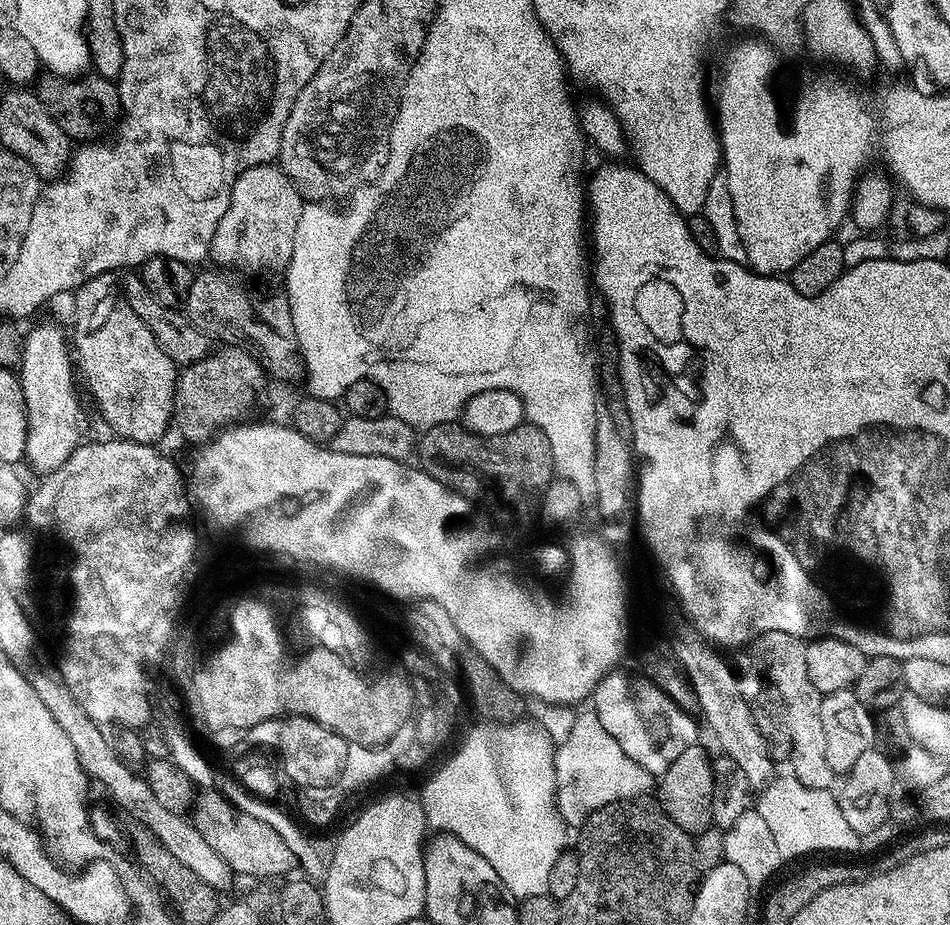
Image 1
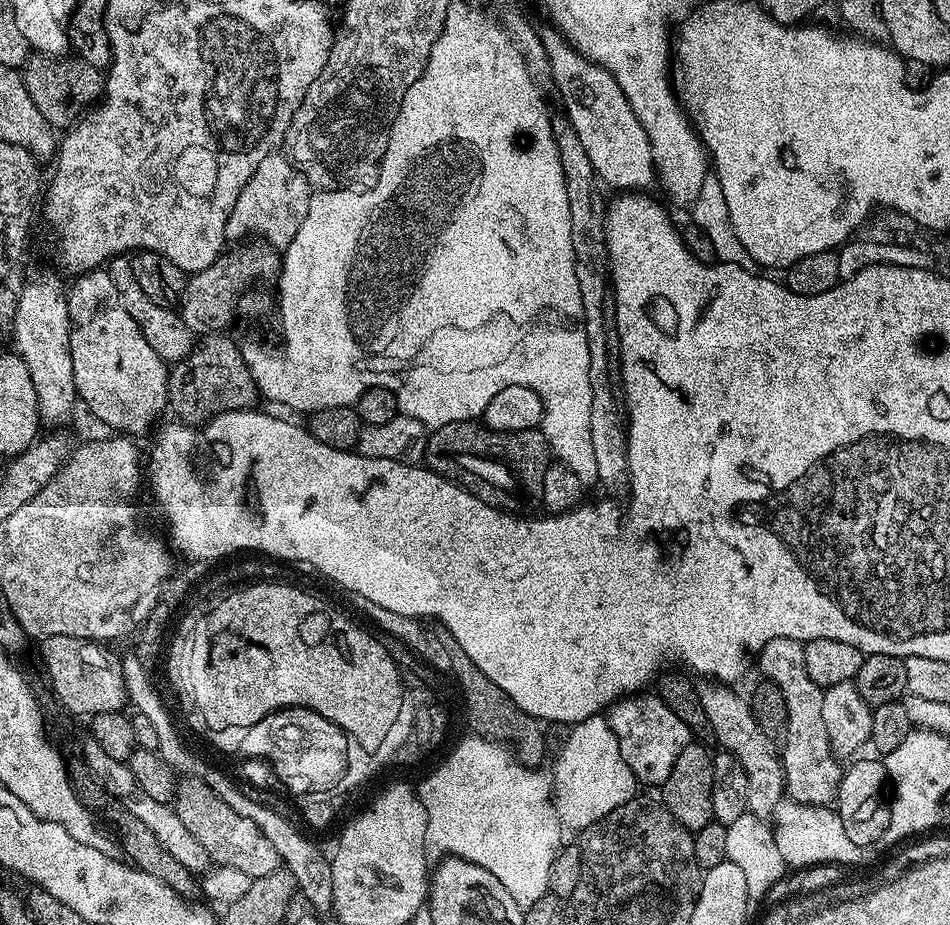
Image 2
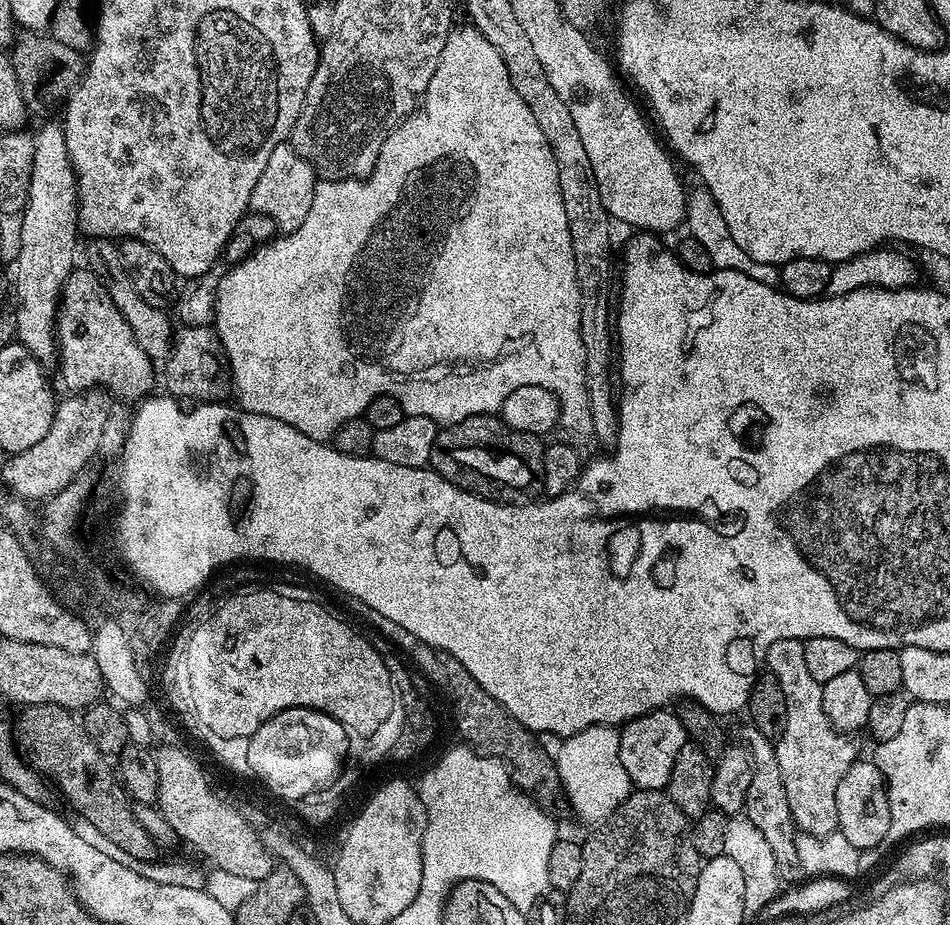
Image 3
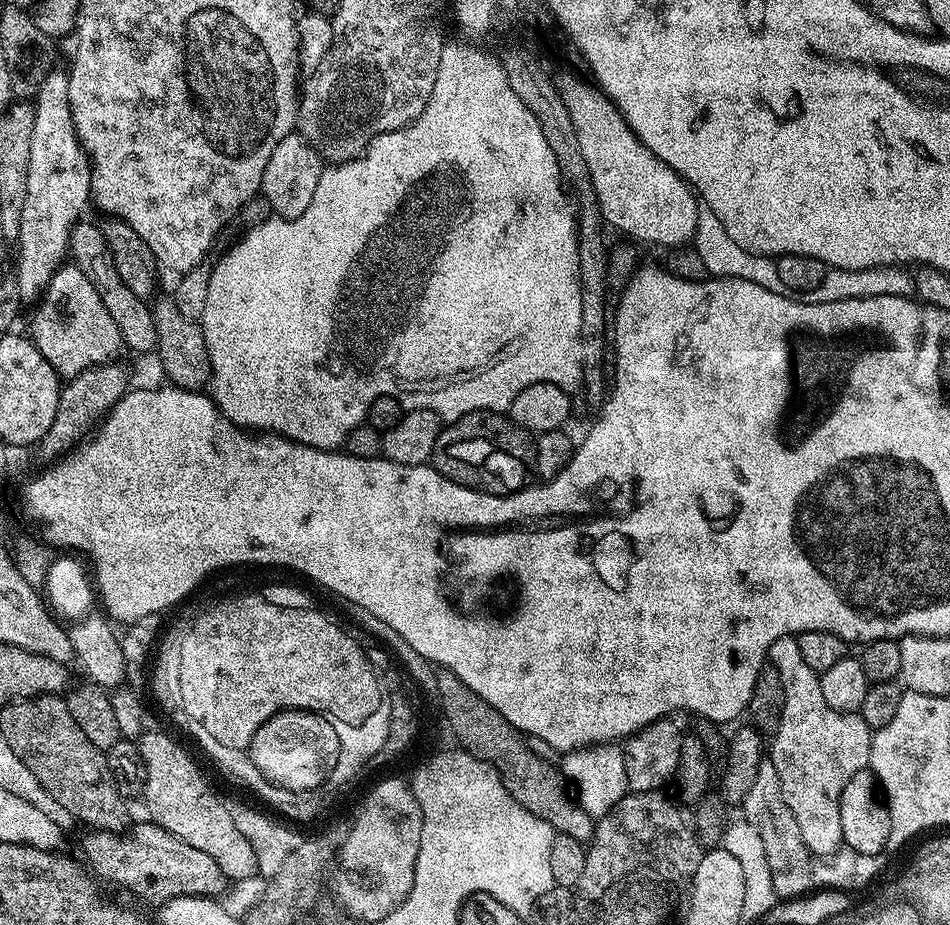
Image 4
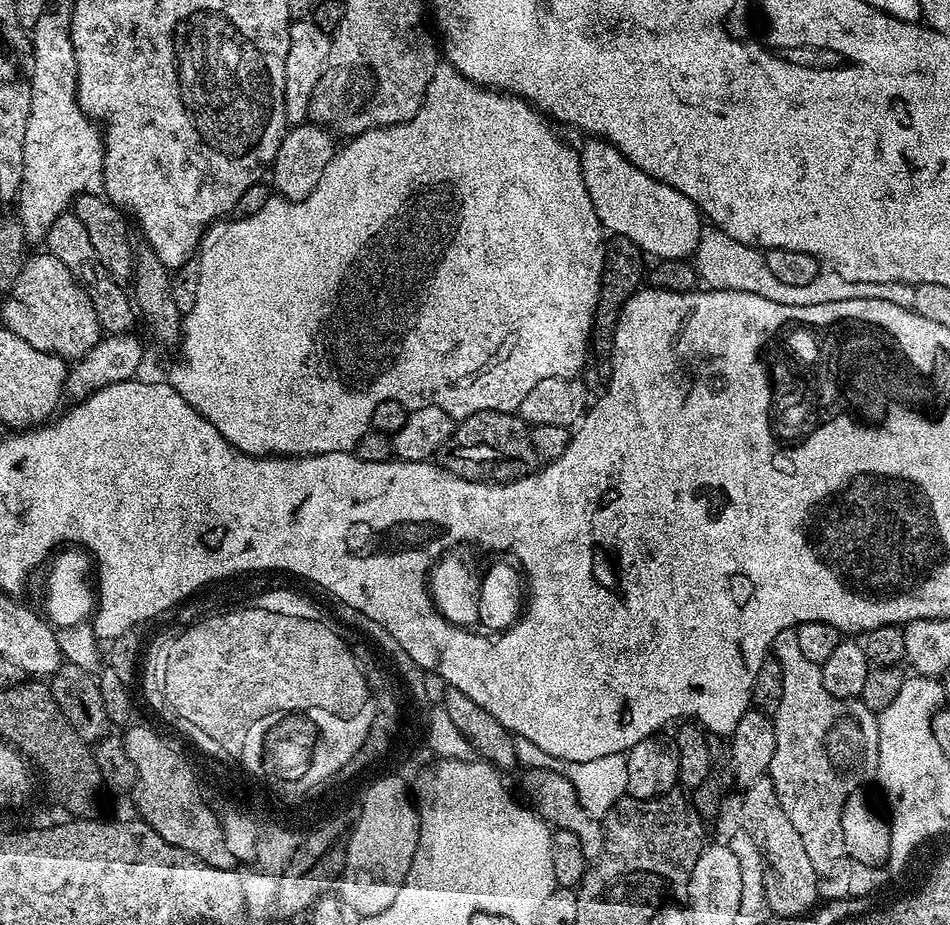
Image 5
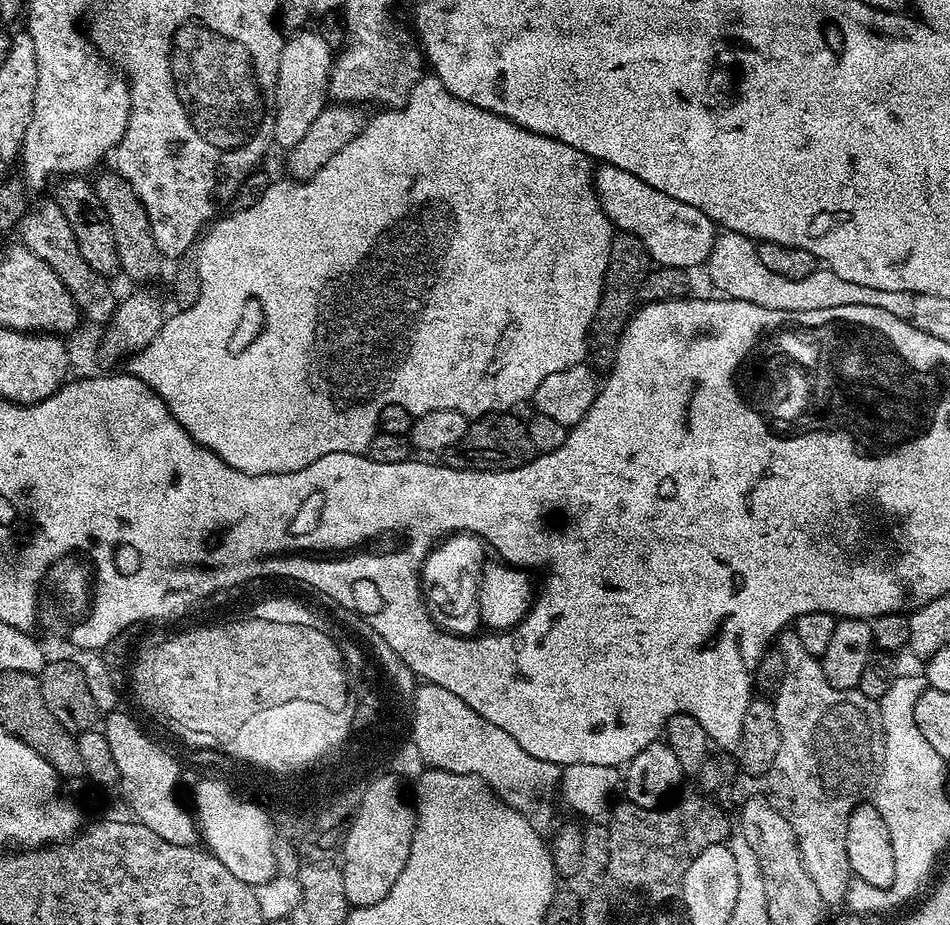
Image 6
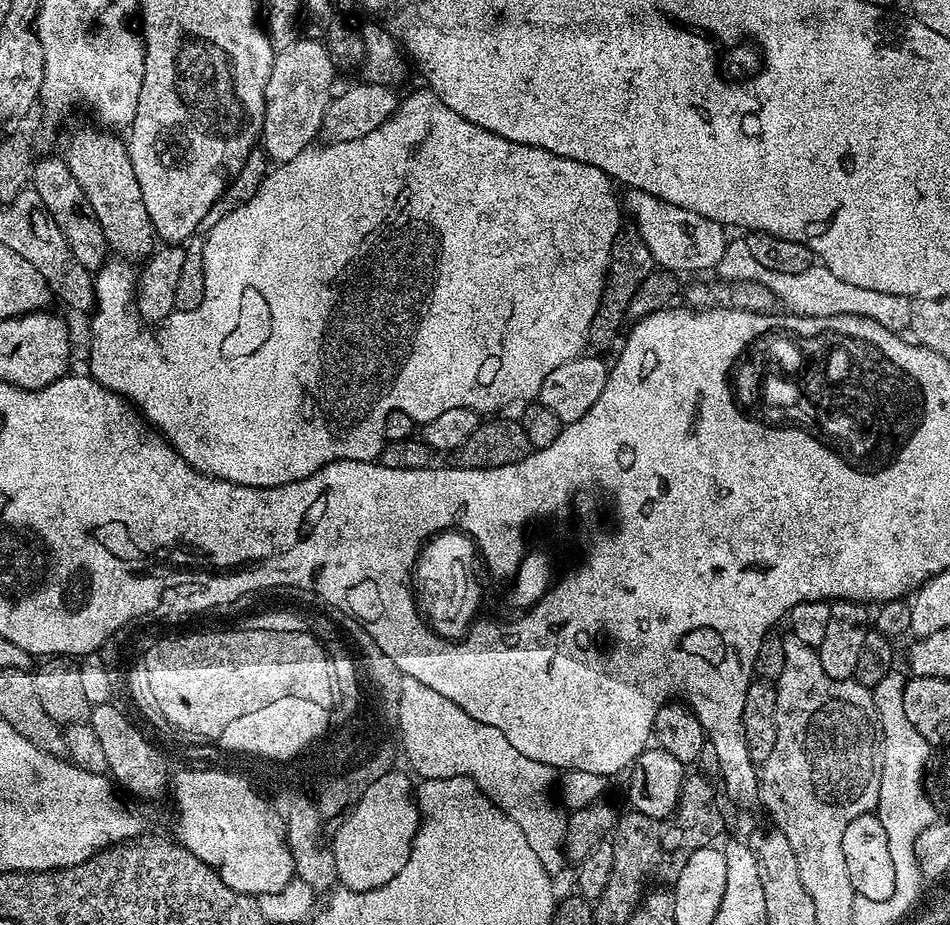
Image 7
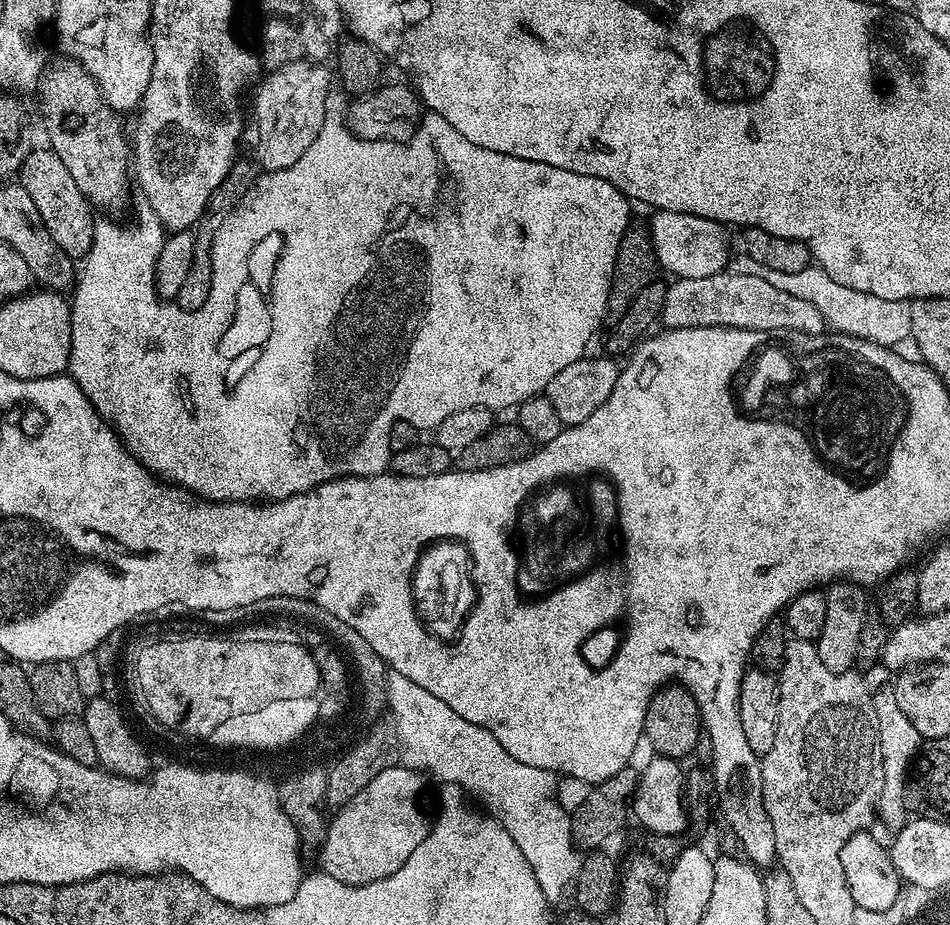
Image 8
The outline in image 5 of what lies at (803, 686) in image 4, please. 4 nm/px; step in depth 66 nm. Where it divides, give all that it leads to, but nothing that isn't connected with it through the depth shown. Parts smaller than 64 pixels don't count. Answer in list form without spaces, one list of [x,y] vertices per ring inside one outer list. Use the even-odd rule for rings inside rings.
[[[796,628],[782,630],[782,634],[774,638],[770,652],[782,666],[782,702],[774,713],[776,745],[767,775],[778,794],[778,802],[782,802],[782,810],[786,810],[786,818],[794,822],[794,830],[798,830],[798,838],[802,838],[802,846],[806,846],[810,862],[814,862],[817,872],[828,874],[846,856],[842,842],[842,810],[857,784],[874,779],[872,770],[878,749],[878,716],[859,698],[839,700],[826,690],[826,686],[822,686],[820,665],[802,655]]]

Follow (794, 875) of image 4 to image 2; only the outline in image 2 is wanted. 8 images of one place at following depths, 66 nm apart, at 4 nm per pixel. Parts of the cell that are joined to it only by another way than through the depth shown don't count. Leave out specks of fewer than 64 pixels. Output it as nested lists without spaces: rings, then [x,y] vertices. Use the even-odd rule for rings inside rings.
[[[704,682],[698,689],[711,734],[716,735],[716,740],[720,743],[719,747],[725,752],[734,754],[734,758],[742,762],[742,770],[746,770],[748,812],[763,818],[771,817],[780,805],[780,801],[786,796],[784,762],[778,751],[777,741],[767,736],[762,726],[758,726],[758,722],[752,716],[751,703],[745,697],[743,700],[735,692],[735,687]]]

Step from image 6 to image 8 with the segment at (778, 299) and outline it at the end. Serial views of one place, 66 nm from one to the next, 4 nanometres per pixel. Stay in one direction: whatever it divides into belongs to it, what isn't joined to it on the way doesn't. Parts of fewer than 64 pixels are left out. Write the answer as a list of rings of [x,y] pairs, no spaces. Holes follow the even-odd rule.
[[[747,254],[733,259],[731,271],[750,274],[758,278],[766,278],[778,290],[786,290],[786,294],[794,294],[794,298],[802,298],[802,302],[810,302],[818,314],[822,314],[825,325],[832,324],[837,333],[848,336],[858,336],[863,340],[870,340],[875,344],[885,346],[900,346],[905,339],[909,339],[912,330],[912,306],[907,300],[891,300],[890,298],[874,298],[874,294],[862,294],[858,290],[850,290],[850,286],[842,286],[842,282],[834,282],[830,274],[819,266],[809,266],[806,270],[798,270],[798,274],[778,274],[778,270],[766,270],[754,262]]]

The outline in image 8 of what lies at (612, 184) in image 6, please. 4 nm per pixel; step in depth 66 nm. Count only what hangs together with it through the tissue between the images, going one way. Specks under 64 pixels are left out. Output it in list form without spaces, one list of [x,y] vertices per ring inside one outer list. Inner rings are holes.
[[[656,210],[651,213],[652,245],[656,263],[669,272],[669,277],[710,278],[710,274],[725,271],[730,264],[728,256],[728,232],[725,225],[716,220],[698,218],[694,214],[682,214],[674,210]]]

